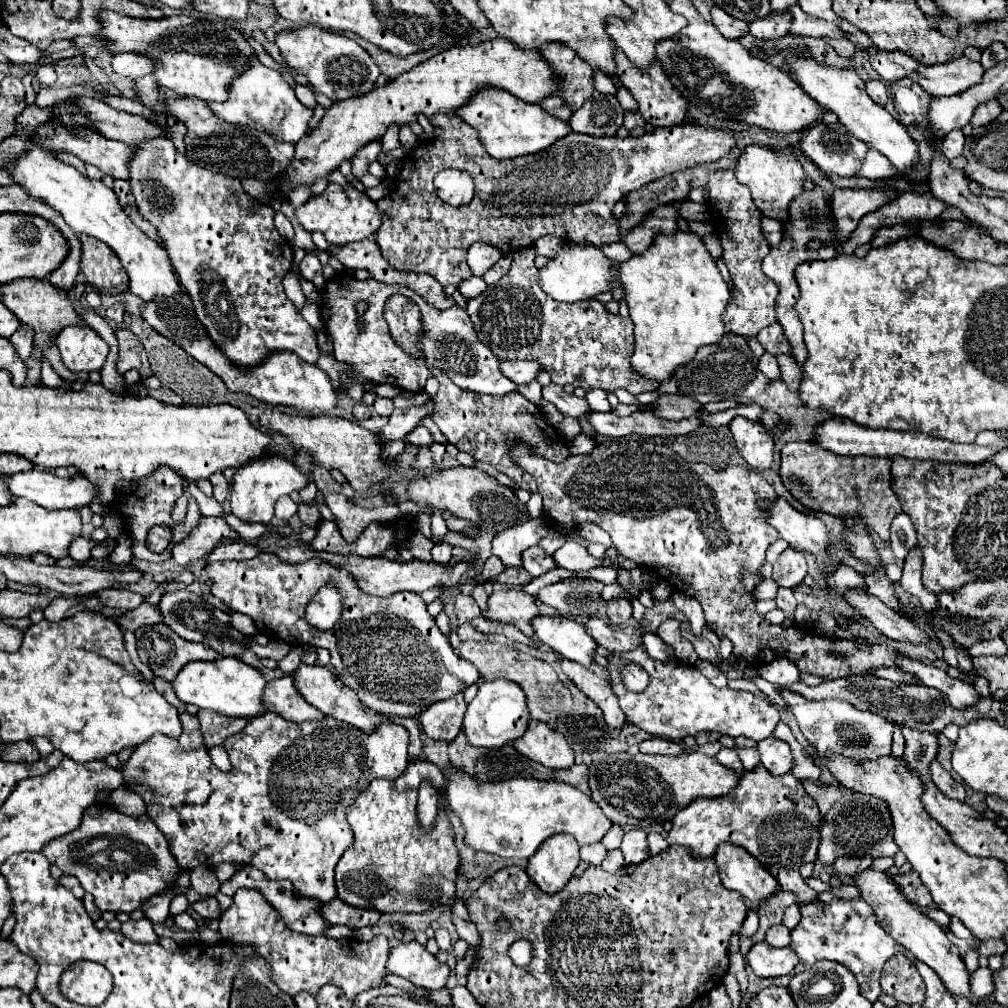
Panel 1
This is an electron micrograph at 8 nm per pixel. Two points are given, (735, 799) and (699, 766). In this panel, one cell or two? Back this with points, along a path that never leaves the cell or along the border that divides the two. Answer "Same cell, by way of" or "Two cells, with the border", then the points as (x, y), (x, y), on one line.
Two cells, with the border (672, 821), (676, 812), (686, 808), (696, 798), (725, 796), (738, 784), (741, 775)

